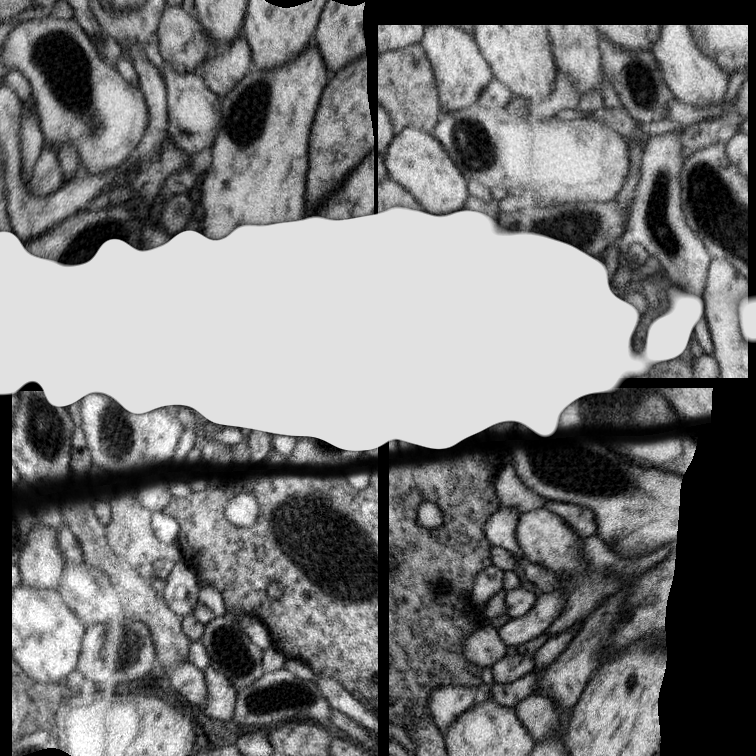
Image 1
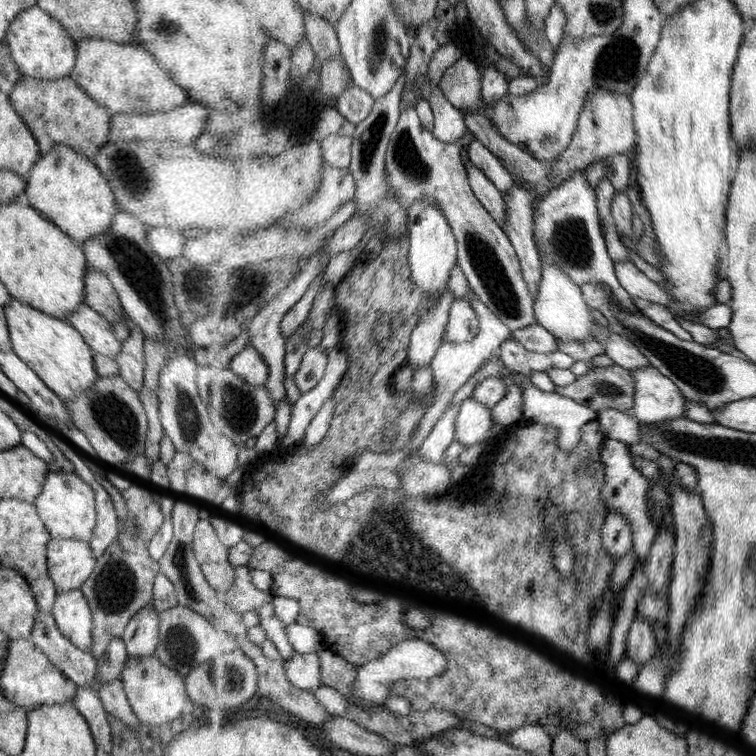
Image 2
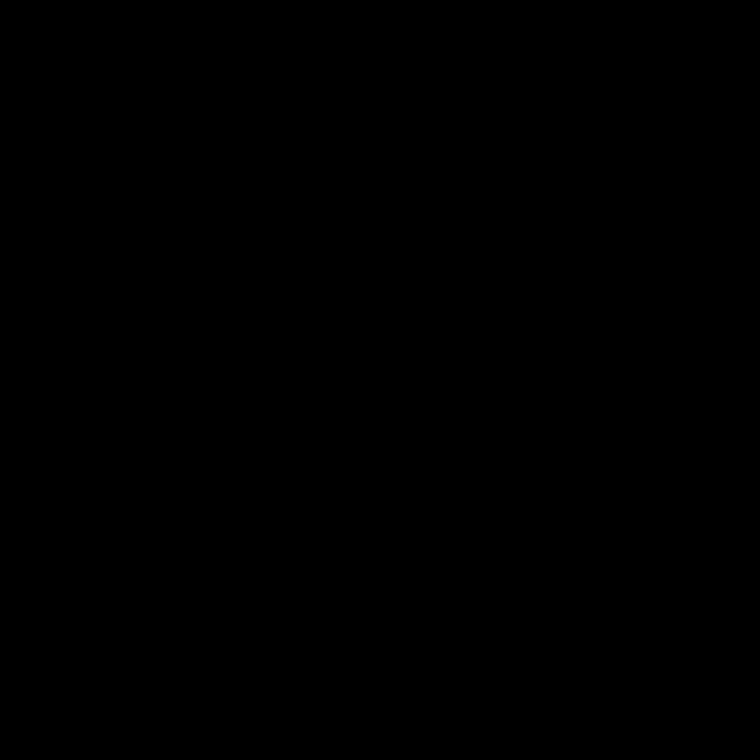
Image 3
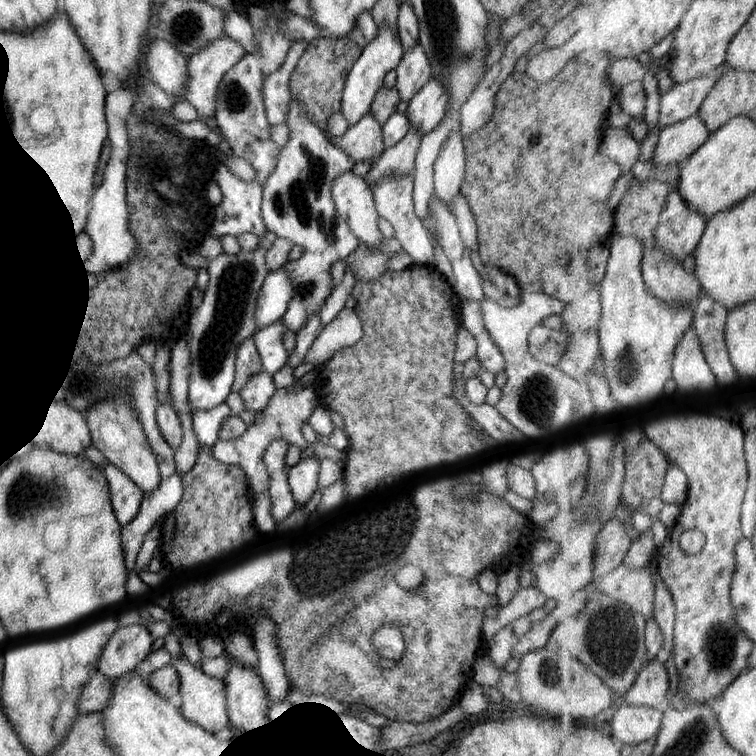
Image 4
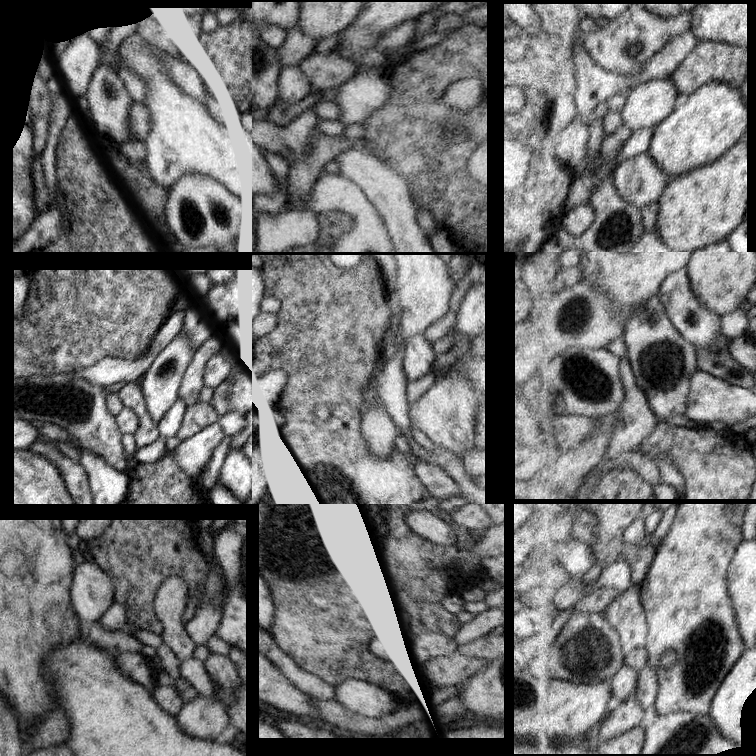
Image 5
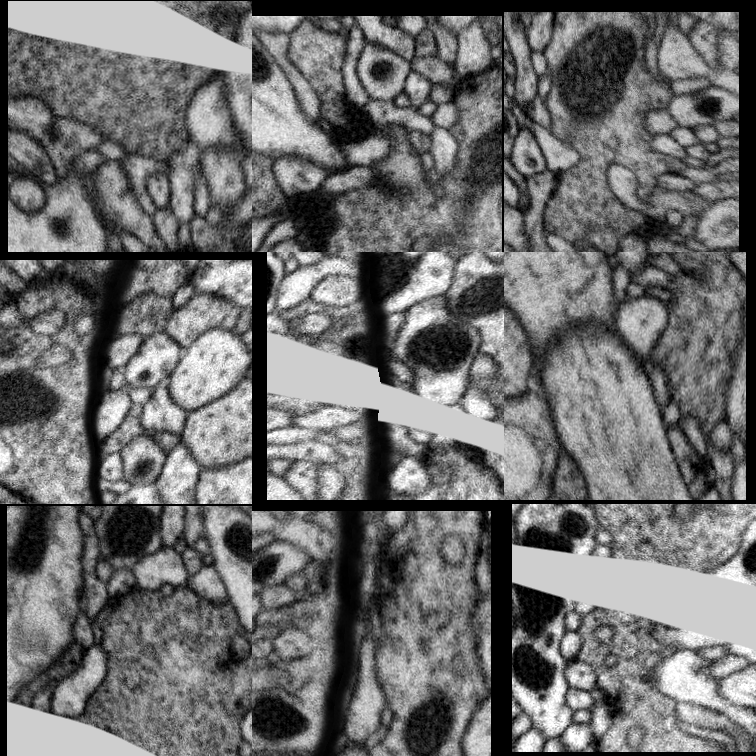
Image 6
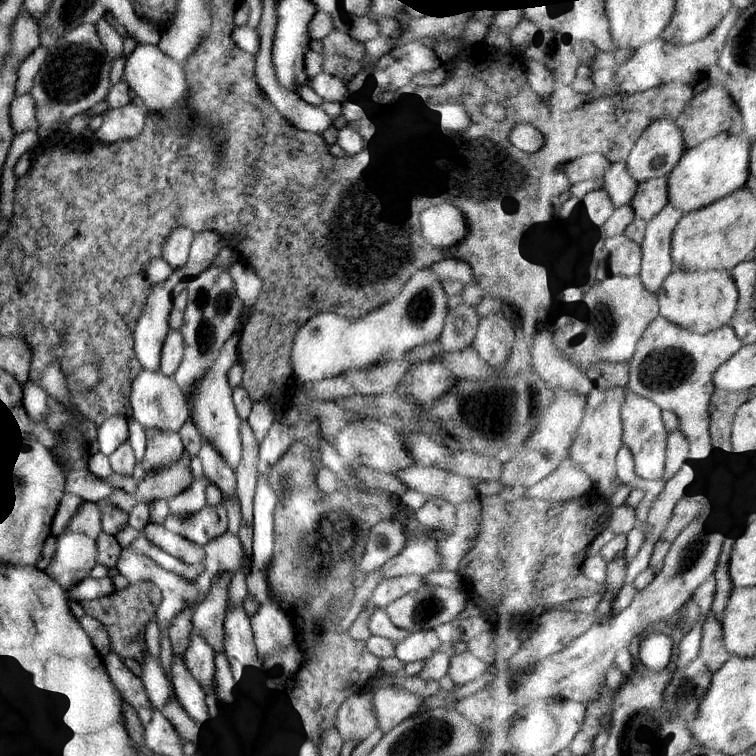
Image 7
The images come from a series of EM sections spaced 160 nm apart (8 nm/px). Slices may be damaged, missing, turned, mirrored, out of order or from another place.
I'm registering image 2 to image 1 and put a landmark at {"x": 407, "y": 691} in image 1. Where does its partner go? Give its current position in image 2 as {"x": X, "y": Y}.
{"x": 554, "y": 709}

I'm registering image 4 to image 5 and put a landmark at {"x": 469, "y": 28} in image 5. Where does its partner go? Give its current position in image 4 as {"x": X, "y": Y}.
{"x": 510, "y": 80}

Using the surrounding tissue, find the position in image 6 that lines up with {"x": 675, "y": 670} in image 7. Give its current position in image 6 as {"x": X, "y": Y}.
{"x": 447, "y": 678}

